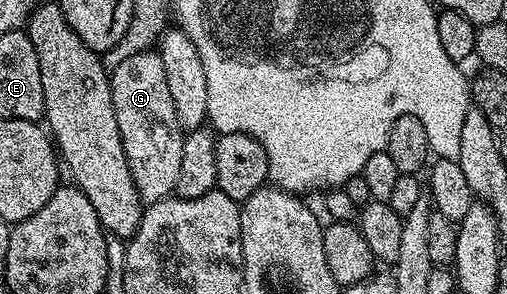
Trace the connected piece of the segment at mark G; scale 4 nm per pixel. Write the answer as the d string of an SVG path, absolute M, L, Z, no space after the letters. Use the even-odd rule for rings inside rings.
M154 49L137 52L114 66L109 77L113 112L117 112L117 128L121 132L121 144L137 184L137 192L147 204L172 197L177 176L181 172L185 131L179 127L161 56Z

